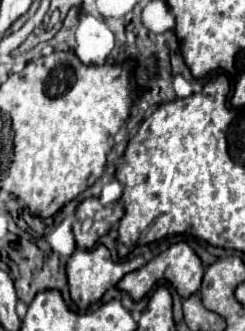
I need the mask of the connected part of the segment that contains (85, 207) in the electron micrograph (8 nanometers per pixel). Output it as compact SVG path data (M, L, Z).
M88 197L88 199L84 199L80 205L78 205L78 209L76 209L76 219L78 221L84 221L86 217L94 217L94 213L98 211L98 209L102 209L104 205L100 203L100 199L98 197Z

